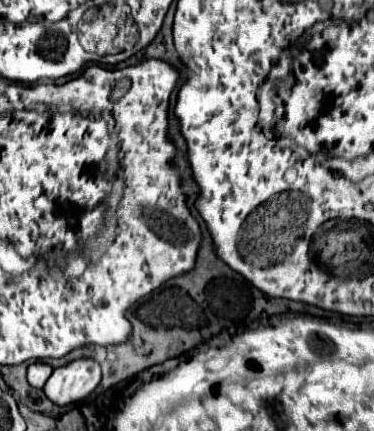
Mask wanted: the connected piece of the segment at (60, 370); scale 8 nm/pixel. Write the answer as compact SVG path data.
M75 359L57 367L47 379L43 391L57 405L69 405L85 399L101 381L101 365L95 359Z

